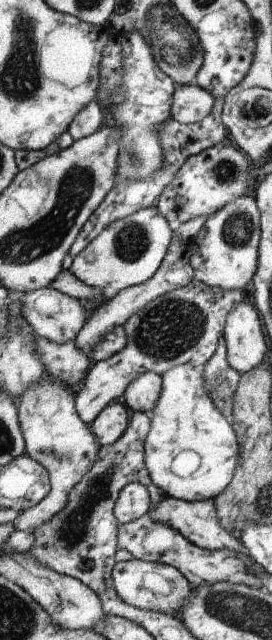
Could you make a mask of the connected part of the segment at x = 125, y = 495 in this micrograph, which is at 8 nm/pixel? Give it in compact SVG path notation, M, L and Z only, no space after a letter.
M131 482L120 493L114 513L120 524L129 524L149 513L151 508L152 500L148 487L141 482Z

